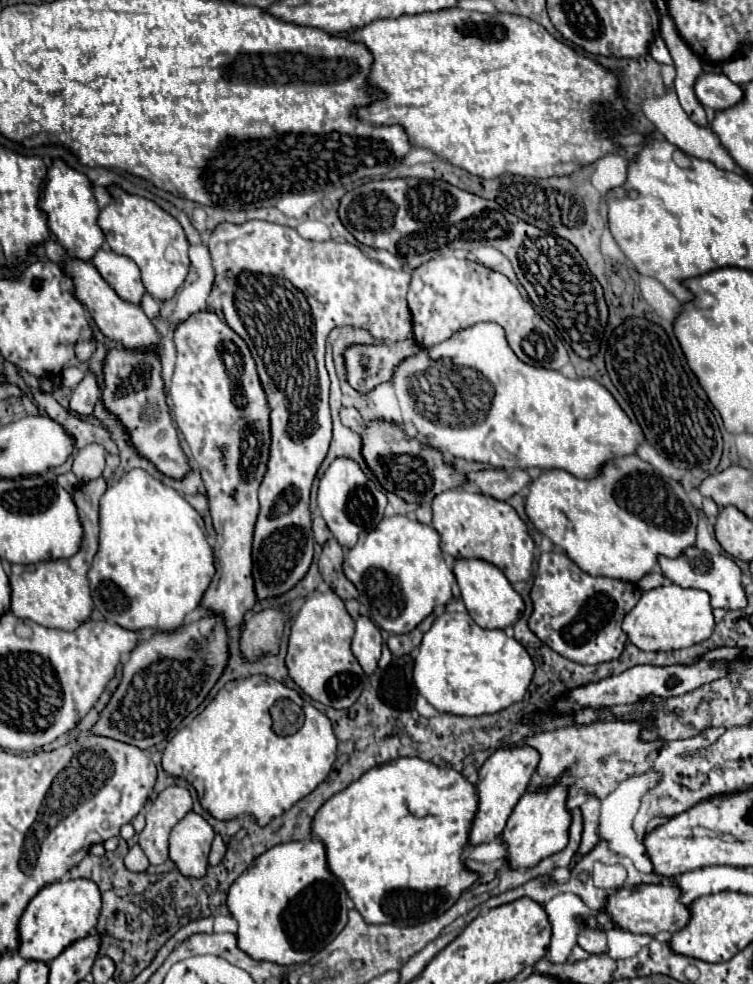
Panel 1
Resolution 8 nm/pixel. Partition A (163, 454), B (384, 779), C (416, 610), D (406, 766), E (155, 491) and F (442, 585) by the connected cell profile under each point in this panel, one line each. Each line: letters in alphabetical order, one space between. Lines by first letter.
A
B D
C F
E

